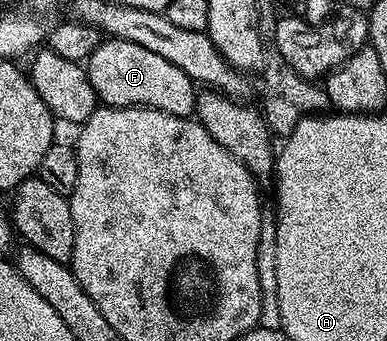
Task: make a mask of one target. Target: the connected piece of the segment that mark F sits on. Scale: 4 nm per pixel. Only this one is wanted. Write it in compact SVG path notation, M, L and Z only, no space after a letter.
M107 37L96 48L96 52L92 52L92 56L86 59L84 69L88 80L92 84L94 93L97 94L99 103L104 106L149 106L151 110L163 110L172 116L180 116L181 118L190 118L194 110L194 90L195 83L191 82L190 77L180 68L176 68L176 64L168 64L168 60L164 60L164 56L156 56L156 52L148 52L148 48L140 48L140 44L132 44L123 38Z

